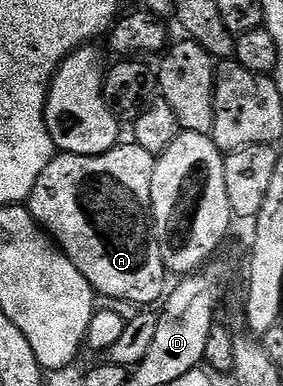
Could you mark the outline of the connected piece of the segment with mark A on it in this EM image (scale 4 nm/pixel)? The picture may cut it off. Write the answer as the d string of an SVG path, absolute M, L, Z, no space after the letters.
M131 140L125 141L123 144L117 144L110 152L95 154L89 158L81 154L57 153L56 157L50 160L50 164L46 164L42 176L38 176L38 184L34 184L26 203L28 211L32 213L32 219L59 246L62 253L72 261L74 268L78 268L78 272L82 272L84 281L92 285L93 291L99 297L101 294L102 297L113 298L116 302L133 302L134 305L140 306L136 308L151 307L148 306L151 302L157 301L156 303L159 303L166 294L166 286L164 290L164 278L166 279L164 261L162 260L160 245L156 239L156 231L152 229L152 177L154 176L156 159L157 155L146 152L146 148L142 148L137 142Z

